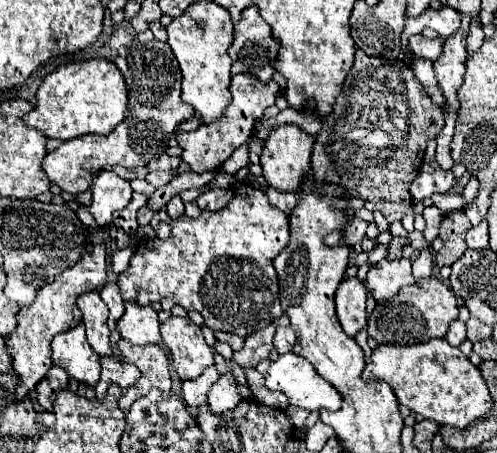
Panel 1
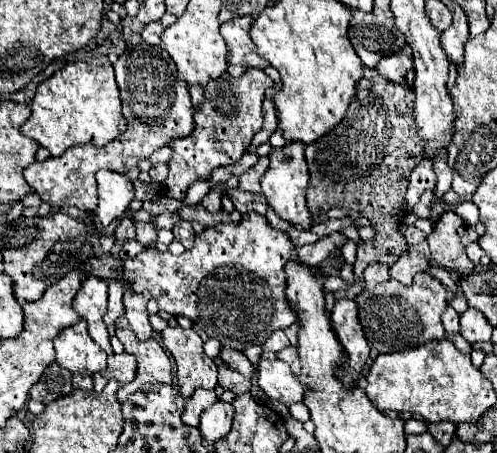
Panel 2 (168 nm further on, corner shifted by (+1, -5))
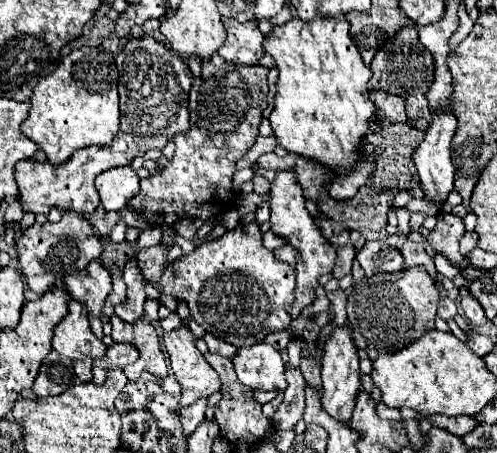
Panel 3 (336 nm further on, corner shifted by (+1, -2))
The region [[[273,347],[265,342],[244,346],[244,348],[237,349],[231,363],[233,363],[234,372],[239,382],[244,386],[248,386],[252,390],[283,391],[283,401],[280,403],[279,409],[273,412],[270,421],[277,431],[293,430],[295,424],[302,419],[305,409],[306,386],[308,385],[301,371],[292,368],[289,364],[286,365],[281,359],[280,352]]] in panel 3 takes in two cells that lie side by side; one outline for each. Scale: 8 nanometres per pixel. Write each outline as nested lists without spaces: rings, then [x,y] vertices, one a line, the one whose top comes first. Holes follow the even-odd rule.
[[[257,342],[252,346],[244,346],[244,348],[237,349],[237,353],[231,359],[231,363],[233,363],[234,372],[241,384],[248,386],[252,390],[263,391],[274,389],[281,392],[287,388],[287,381],[284,378],[286,364],[281,359],[280,352],[273,347],[270,344],[265,344],[265,342]]]
[[[287,364],[284,369],[284,378],[287,388],[283,391],[283,401],[279,409],[272,414],[271,423],[277,431],[293,430],[295,424],[302,419],[305,409],[305,397],[307,383],[297,368]]]

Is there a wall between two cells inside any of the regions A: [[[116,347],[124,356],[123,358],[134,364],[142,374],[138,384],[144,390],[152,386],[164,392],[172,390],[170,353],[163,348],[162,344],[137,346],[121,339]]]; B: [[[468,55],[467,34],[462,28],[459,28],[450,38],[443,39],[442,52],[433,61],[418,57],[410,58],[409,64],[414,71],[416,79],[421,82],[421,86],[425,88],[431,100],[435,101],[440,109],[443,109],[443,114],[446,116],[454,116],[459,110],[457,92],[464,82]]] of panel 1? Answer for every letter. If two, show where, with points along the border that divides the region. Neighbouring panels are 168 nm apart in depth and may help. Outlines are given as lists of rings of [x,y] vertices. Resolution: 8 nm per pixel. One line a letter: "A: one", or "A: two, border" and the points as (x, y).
A: one
B: two, border (433, 61), (432, 69), (445, 100), (443, 108)

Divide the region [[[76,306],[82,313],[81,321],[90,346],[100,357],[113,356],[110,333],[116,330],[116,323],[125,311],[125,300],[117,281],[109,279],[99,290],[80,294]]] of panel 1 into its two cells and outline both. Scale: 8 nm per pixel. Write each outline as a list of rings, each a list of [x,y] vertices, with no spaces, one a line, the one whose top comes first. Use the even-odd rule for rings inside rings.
[[[109,279],[99,289],[100,296],[108,309],[107,325],[109,330],[116,330],[116,323],[122,318],[125,311],[125,300],[121,295],[121,287],[115,279]]]
[[[99,290],[86,291],[76,299],[76,306],[82,313],[81,321],[85,326],[90,346],[100,355],[113,356],[110,333],[107,325],[108,309]]]

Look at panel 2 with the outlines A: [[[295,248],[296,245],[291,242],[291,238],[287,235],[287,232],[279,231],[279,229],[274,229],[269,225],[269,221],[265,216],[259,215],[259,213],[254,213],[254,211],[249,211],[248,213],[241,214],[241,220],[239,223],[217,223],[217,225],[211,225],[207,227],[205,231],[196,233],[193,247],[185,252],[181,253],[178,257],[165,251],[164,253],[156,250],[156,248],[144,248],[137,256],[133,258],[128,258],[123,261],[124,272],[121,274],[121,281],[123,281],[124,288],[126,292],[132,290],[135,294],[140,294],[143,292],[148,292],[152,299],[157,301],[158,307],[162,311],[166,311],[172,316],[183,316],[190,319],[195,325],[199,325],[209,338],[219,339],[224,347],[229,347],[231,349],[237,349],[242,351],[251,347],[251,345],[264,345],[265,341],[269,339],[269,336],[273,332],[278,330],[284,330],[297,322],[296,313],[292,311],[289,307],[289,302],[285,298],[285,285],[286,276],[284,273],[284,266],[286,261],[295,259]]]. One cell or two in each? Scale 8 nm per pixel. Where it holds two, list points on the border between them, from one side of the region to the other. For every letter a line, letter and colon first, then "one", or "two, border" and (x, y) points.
A: one

